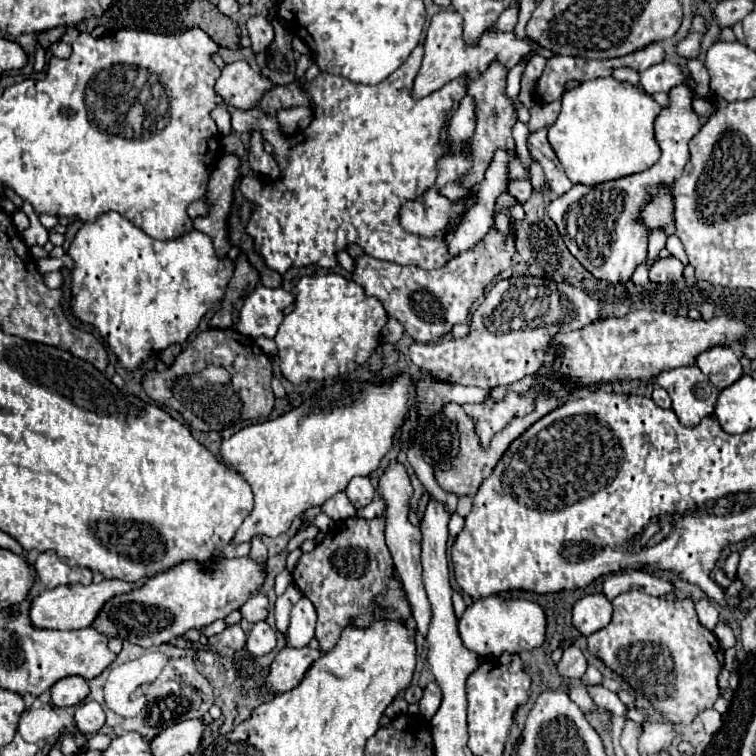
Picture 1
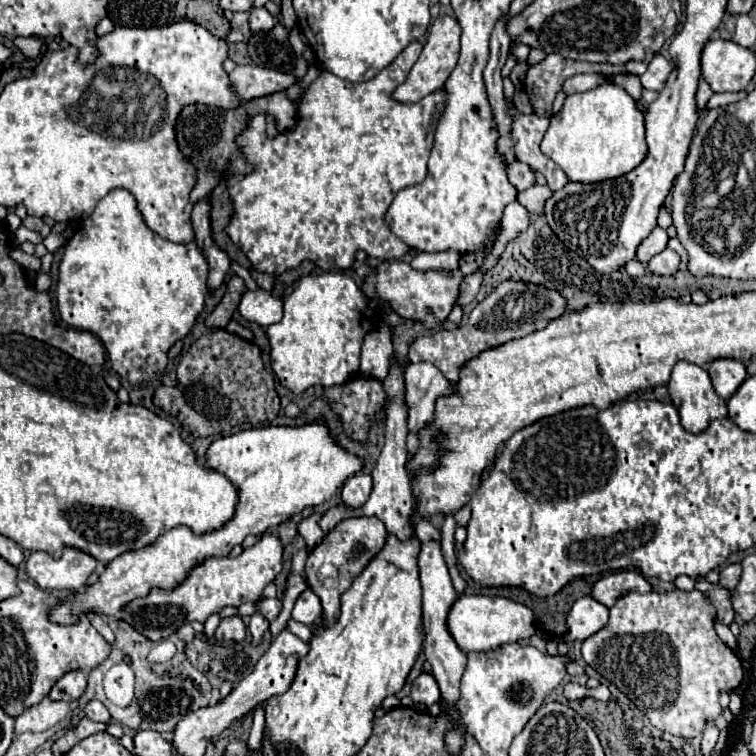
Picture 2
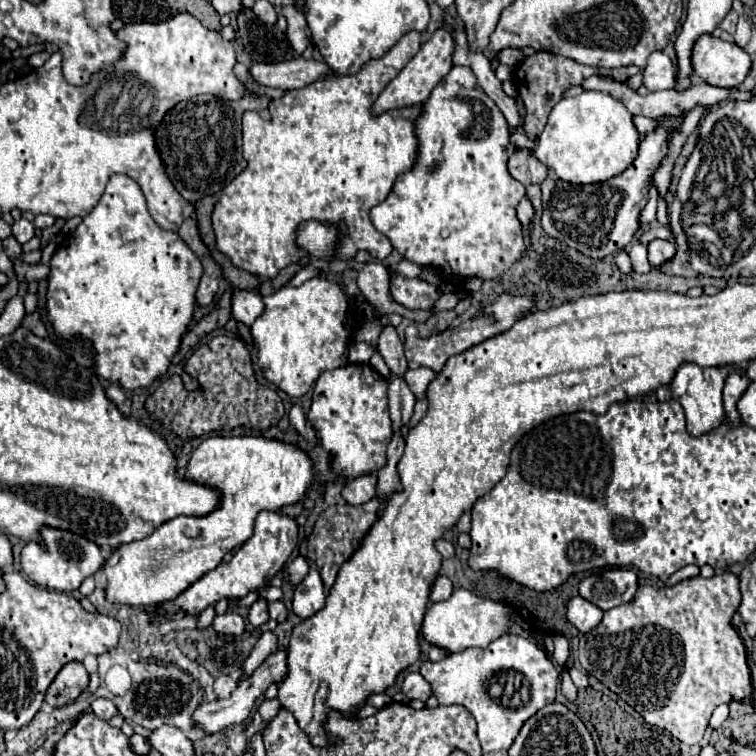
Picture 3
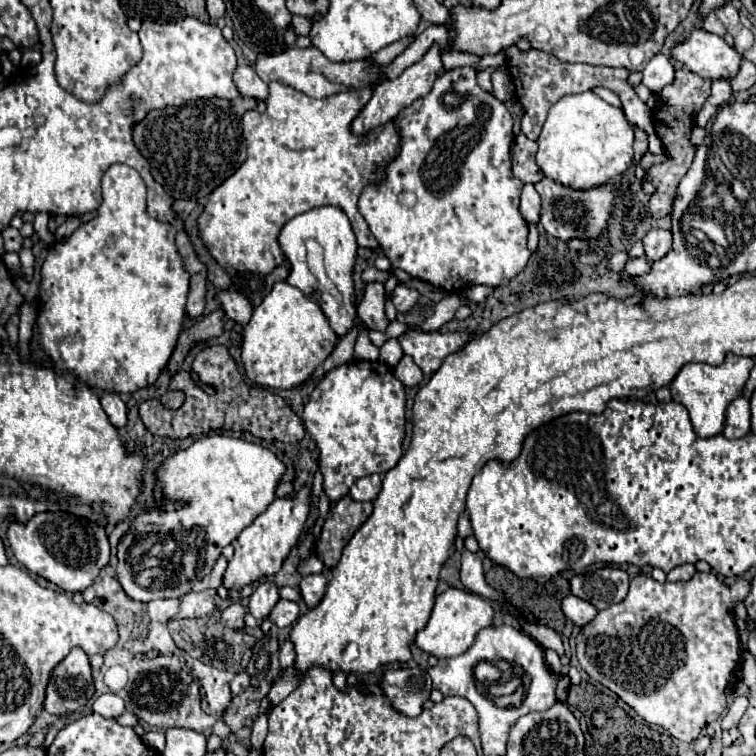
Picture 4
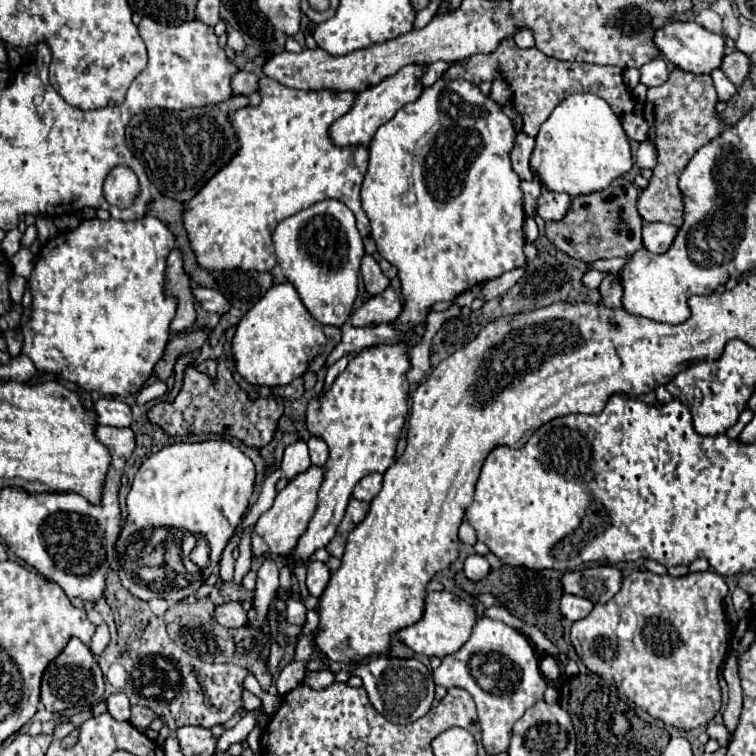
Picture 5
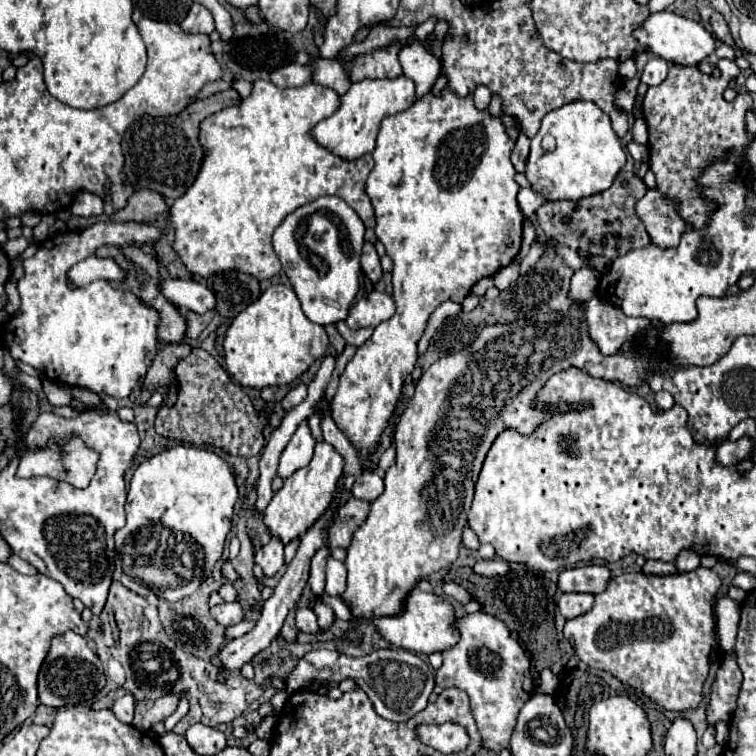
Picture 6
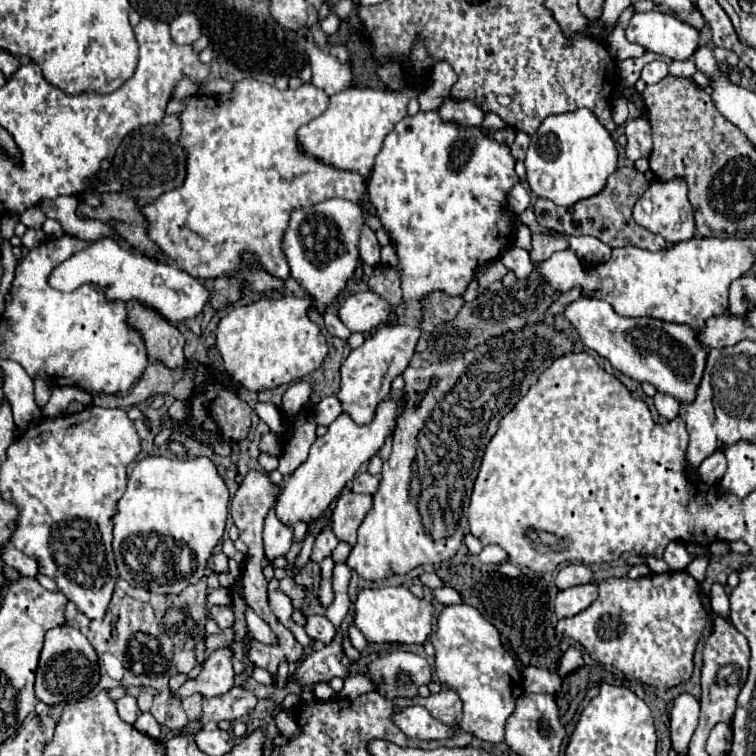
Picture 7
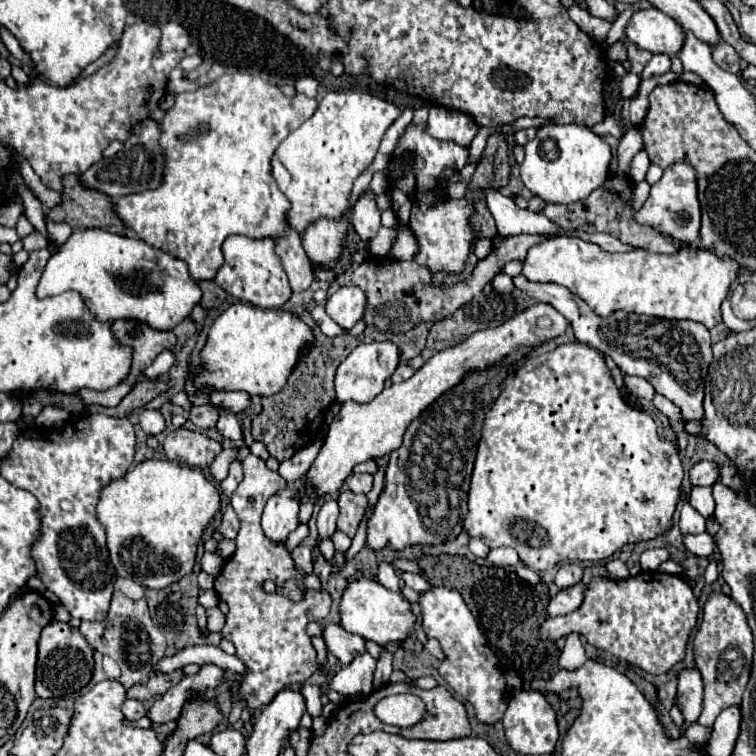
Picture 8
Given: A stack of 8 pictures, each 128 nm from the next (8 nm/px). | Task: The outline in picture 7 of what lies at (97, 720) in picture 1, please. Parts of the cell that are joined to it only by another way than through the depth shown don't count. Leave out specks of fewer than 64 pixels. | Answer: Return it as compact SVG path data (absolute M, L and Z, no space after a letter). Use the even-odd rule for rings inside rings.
M126 694L124 698L120 698L116 704L118 704L118 714L120 714L120 718L122 718L124 722L128 722L128 724L134 724L136 718L142 714L140 708L138 708L138 704L136 704L136 698L130 696L130 694Z

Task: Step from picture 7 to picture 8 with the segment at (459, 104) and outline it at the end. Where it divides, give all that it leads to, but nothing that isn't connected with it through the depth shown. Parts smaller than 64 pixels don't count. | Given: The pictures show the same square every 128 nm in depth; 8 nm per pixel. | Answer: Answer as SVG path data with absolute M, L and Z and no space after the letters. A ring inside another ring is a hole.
M432 106L426 122L426 132L430 136L436 140L452 140L460 146L470 146L472 138L478 132L476 128L478 126L468 114L444 106Z

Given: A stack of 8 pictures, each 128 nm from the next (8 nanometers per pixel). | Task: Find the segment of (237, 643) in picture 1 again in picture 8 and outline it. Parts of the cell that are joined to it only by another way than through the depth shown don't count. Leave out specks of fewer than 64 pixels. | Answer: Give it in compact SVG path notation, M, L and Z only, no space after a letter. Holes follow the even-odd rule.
M216 606L216 608L208 608L208 610L206 610L206 616L207 630L212 633L219 633L226 621L226 617L220 612L220 608L218 608L218 606Z

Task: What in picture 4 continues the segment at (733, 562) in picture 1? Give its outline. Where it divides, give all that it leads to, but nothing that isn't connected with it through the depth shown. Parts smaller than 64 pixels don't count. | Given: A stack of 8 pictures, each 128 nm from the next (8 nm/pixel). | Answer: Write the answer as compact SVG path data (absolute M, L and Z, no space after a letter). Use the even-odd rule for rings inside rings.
M696 572L686 582L662 584L646 574L638 574L630 580L628 596L622 602L600 610L592 622L580 628L576 636L578 662L592 680L616 692L648 724L662 726L674 738L692 742L702 728L716 722L726 708L726 688L734 680L732 672L740 664L740 640L732 608L746 598L748 592L750 582L746 578L738 578L736 584L726 586L714 572Z

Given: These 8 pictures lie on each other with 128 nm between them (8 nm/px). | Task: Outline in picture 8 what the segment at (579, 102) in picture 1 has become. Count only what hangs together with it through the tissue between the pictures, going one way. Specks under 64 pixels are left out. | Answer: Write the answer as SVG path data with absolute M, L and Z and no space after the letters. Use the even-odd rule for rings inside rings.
M578 124L542 126L536 138L530 140L524 148L526 156L520 164L524 186L534 196L540 196L542 200L554 204L584 200L592 190L600 188L608 176L608 166L612 160L610 146L604 142L604 138Z

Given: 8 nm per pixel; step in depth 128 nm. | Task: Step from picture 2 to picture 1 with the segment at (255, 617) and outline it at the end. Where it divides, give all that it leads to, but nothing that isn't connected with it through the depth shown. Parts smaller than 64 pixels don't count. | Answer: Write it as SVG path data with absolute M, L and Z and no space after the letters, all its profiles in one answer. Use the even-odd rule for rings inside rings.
M262 620L256 622L248 634L246 640L246 648L254 654L254 656L262 656L268 654L270 650L276 648L276 632Z

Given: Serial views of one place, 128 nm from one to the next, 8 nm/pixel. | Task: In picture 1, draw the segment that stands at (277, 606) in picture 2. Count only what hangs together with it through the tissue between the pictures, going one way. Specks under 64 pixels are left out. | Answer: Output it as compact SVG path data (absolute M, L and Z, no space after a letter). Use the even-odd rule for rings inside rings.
M254 594L244 606L242 606L242 616L248 622L258 622L258 620L266 620L270 612L270 600L264 594Z

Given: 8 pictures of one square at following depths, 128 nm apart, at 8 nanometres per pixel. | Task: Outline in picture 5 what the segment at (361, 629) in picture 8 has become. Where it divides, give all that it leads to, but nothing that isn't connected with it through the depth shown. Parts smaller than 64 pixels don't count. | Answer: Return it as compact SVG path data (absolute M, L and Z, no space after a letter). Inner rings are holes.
M428 592L426 600L424 600L424 614L422 614L422 618L416 624L398 630L396 636L400 638L400 642L404 642L416 654L444 658L444 656L454 654L454 652L460 650L460 646L472 634L474 622L476 622L474 608L464 598L452 596L450 592Z

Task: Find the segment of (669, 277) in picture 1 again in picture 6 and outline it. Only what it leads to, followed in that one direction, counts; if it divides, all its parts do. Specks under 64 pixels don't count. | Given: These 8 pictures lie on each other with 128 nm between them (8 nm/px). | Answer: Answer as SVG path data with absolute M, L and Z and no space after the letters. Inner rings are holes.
M656 188L648 190L636 204L636 214L644 222L652 242L660 248L676 246L686 232L686 222L680 218L678 204Z

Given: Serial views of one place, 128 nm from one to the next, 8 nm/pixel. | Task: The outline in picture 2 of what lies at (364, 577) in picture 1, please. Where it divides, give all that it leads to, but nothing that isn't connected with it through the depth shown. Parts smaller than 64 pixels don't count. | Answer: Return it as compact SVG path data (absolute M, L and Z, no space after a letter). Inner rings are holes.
M360 516L360 518L348 518L336 524L334 530L330 530L324 540L310 552L306 560L306 576L308 586L320 596L322 608L324 608L324 624L332 624L338 618L340 612L340 594L346 592L352 586L352 580L366 568L366 564L380 552L380 548L386 542L386 528L384 522L376 516Z

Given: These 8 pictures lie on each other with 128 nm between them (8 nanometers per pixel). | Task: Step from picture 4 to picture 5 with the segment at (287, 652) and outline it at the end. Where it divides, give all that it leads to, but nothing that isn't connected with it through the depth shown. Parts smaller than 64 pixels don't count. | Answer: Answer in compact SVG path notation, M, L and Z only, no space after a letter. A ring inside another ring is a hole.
M311 609L307 611L306 615L306 624L302 627L301 634L297 637L299 640L304 634L308 634L313 630L317 629L319 624L319 615L315 609Z

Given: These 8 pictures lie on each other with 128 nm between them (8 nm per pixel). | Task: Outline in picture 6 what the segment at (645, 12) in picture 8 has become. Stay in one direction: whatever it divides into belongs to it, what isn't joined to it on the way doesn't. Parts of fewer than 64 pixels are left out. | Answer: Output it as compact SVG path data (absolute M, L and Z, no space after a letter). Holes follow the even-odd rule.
M666 10L650 14L648 20L644 20L644 24L640 24L640 28L636 28L634 36L652 54L664 58L666 62L680 64L680 66L698 66L700 60L704 60L706 56L710 56L716 50L716 38L702 24L688 20L684 16L678 16L674 12L666 12Z

